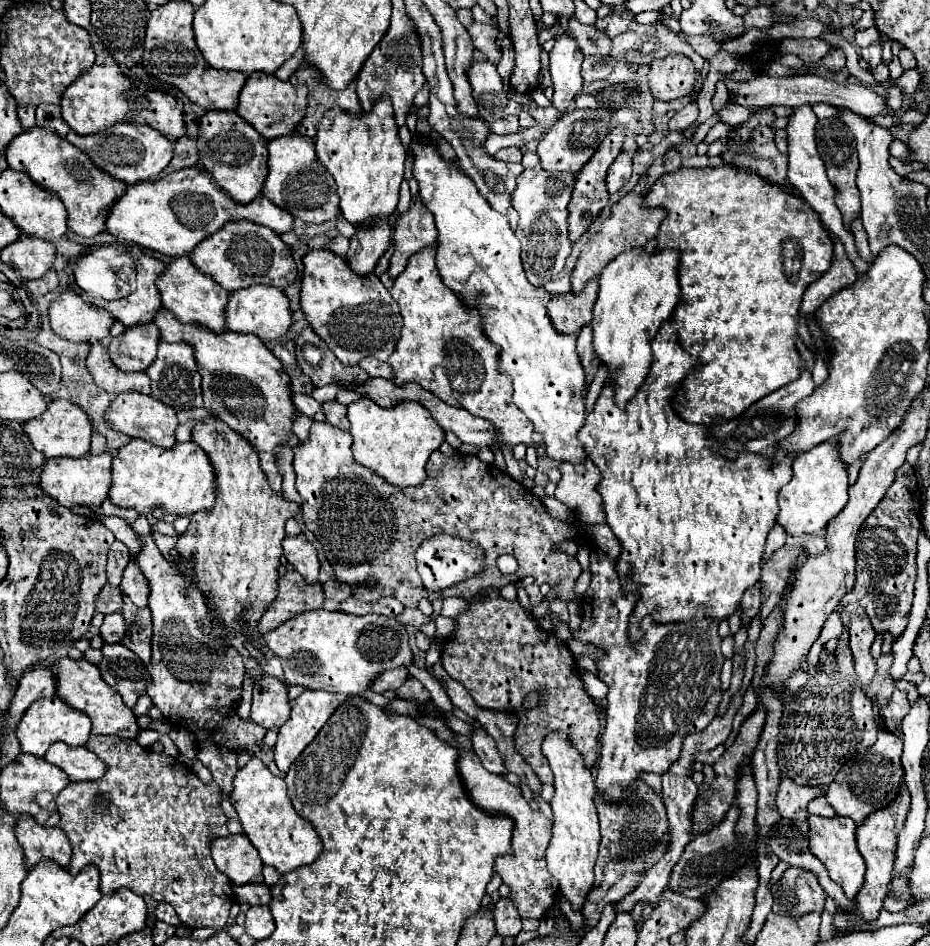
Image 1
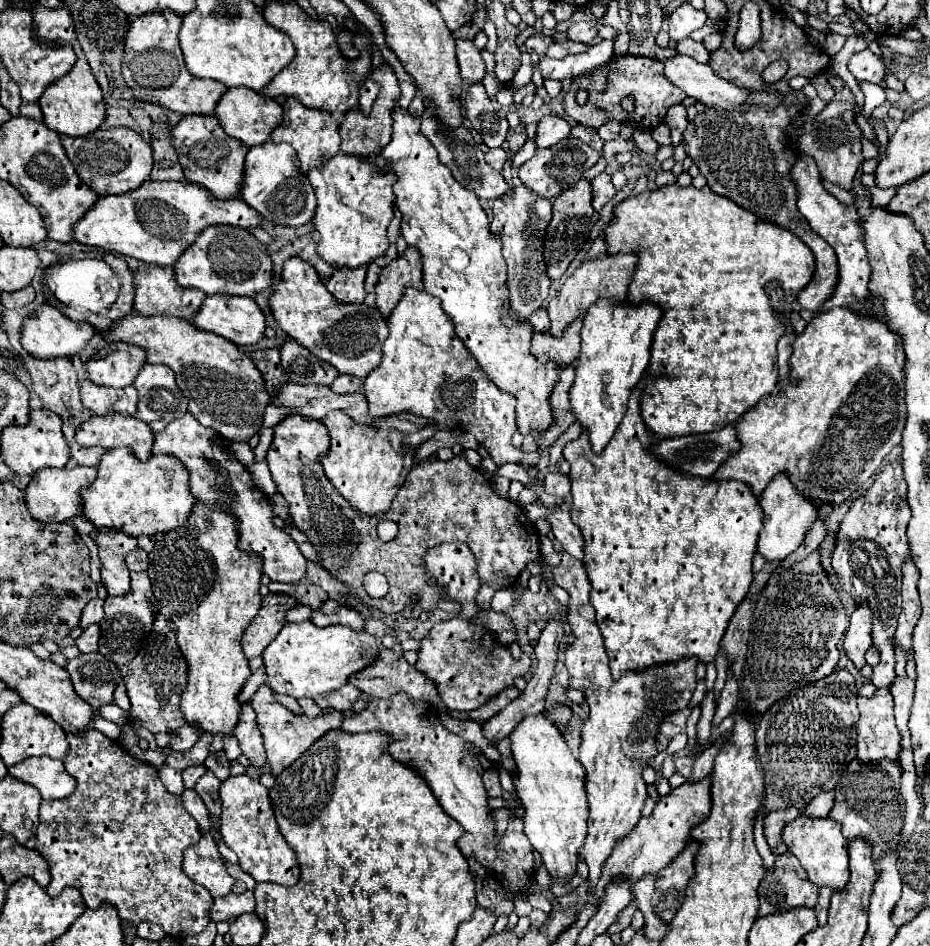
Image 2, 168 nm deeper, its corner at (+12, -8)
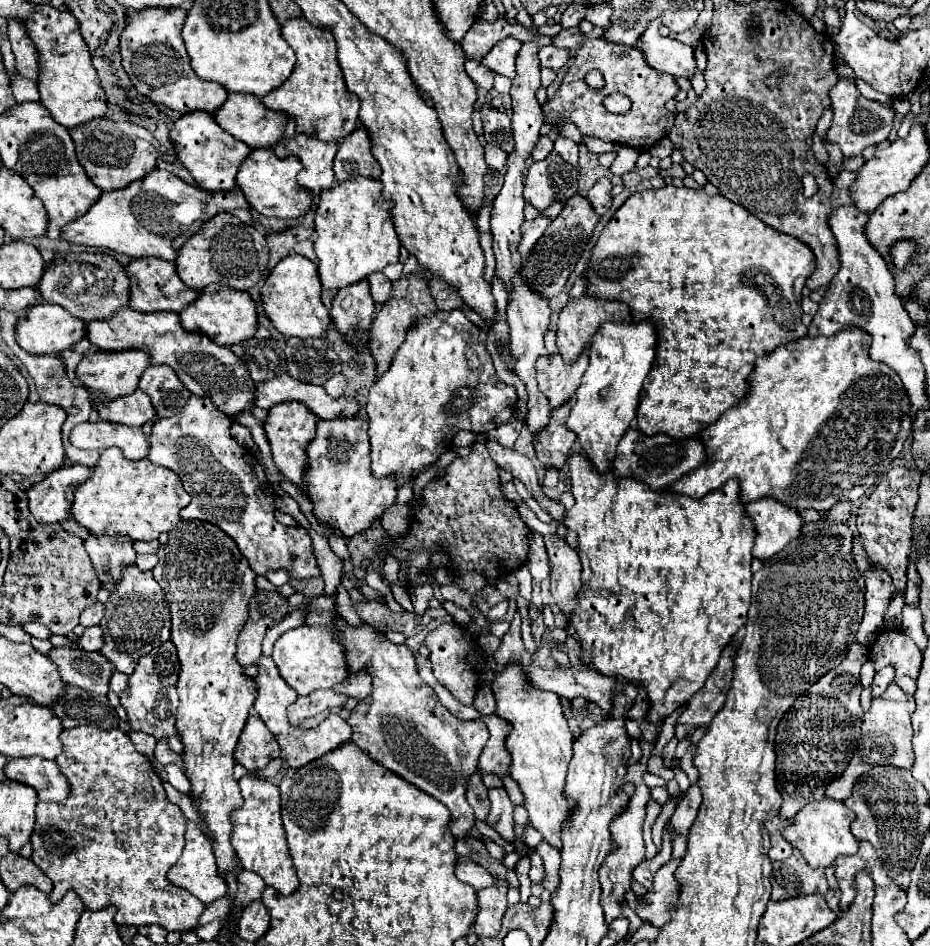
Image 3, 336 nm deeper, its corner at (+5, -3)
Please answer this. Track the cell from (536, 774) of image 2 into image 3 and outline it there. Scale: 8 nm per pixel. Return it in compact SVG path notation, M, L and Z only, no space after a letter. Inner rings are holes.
M506 666L496 680L492 690L496 696L496 714L512 724L512 732L506 738L506 746L512 754L510 776L518 782L524 794L524 808L528 810L530 826L534 826L546 842L560 850L560 832L568 816L576 812L576 802L564 798L566 770L572 760L574 736L564 718L564 708L554 692L544 692L526 682L520 666Z

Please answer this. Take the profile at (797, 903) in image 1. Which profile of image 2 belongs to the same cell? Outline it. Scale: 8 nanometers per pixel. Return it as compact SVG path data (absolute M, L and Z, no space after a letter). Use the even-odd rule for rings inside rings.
M791 853L775 859L773 869L765 873L757 891L761 901L761 917L769 913L783 913L795 907L815 907L819 895L819 887L809 883L797 857Z

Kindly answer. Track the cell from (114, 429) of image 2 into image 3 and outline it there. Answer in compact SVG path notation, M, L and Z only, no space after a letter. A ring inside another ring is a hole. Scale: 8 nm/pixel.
M104 420L78 424L70 434L70 442L82 450L106 450L110 446L118 446L130 460L142 460L150 450L148 436L142 432L142 428L130 428Z

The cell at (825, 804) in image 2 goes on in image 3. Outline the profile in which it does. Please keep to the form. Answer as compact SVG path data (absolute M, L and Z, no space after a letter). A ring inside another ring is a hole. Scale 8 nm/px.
M892 682L880 698L872 698L870 710L862 718L862 736L858 740L858 748L856 748L848 768L842 772L842 776L830 782L830 786L826 790L826 798L832 798L832 800L848 798L858 776L864 774L866 770L874 768L876 764L910 768L914 764L912 726L910 726L912 712L914 712L914 698L910 694L904 694L900 690L900 686L896 686L896 682Z

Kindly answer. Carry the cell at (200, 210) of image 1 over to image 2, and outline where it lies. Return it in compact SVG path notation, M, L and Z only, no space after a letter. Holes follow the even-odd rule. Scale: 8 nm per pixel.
M145 181L139 189L121 193L121 195L103 195L97 199L97 203L85 213L81 221L73 225L75 241L81 245L101 247L107 251L121 253L125 257L139 259L143 263L151 265L173 265L181 253L195 241L201 229L209 225L233 225L233 227L257 227L259 223L257 211L253 211L241 197L233 199L217 199L201 185L193 185L187 181Z

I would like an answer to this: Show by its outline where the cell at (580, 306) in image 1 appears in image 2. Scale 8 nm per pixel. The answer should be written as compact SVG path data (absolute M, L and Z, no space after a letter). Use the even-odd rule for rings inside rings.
M581 319L565 331L561 339L553 339L551 335L535 335L531 341L531 355L539 363L555 363L557 369L563 369L567 365L573 365L579 355L579 333L581 333Z

